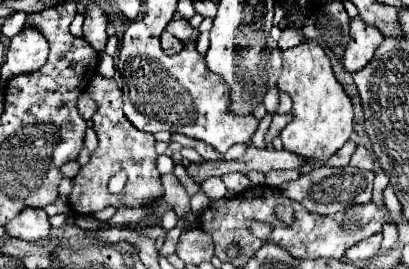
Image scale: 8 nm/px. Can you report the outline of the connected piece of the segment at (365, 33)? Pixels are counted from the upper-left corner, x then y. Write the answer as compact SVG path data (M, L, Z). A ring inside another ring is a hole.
M352 19L350 23L350 41L342 57L342 65L348 73L356 73L364 69L374 57L376 49L382 43L382 33L376 27L364 25L360 19Z

